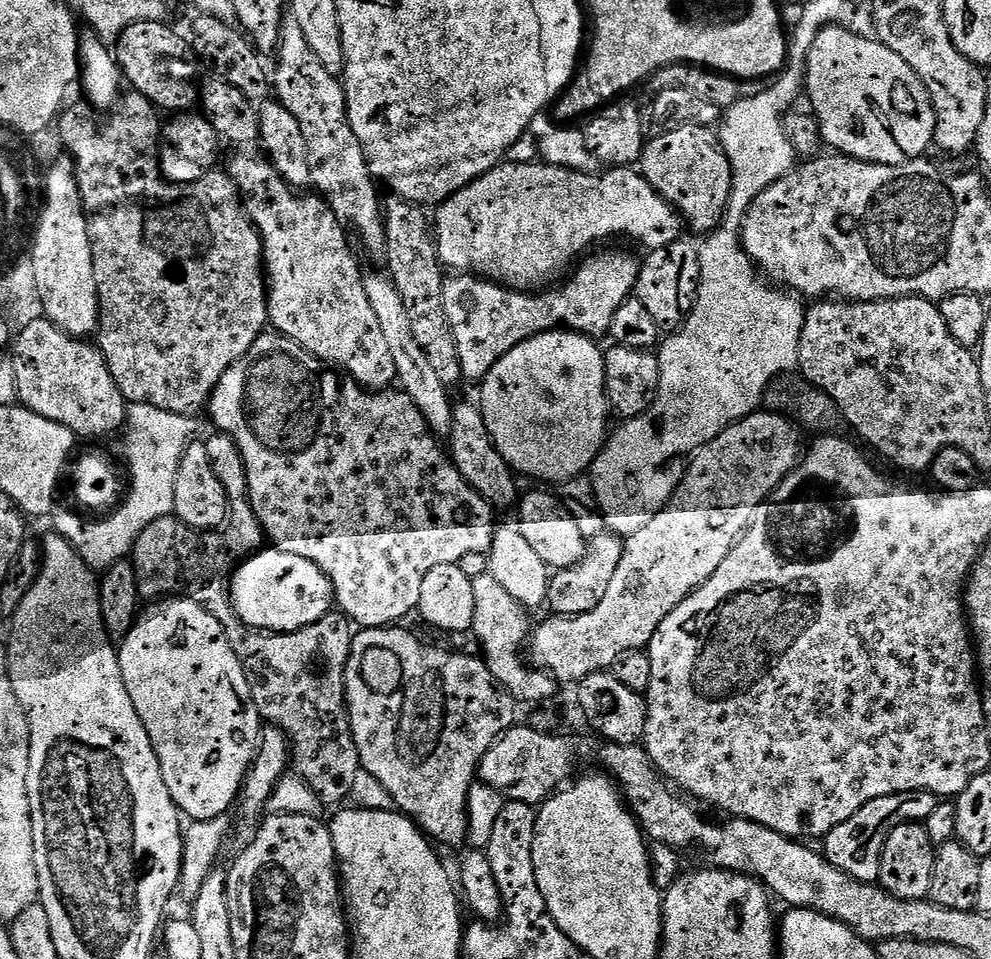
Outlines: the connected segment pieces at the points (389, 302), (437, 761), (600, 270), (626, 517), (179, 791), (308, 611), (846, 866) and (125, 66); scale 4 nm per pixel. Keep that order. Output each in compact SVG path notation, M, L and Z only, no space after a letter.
M370 270L364 272L364 285L366 286L366 296L370 298L370 306L374 309L374 314L378 317L378 322L382 326L382 334L386 337L386 343L390 346L390 354L394 358L394 366L398 377L398 384L422 410L422 416L437 436L444 438L452 430L452 410L454 400L448 397L448 388L445 377L438 375L432 367L426 354L422 351L422 346L418 346L417 339L414 338L414 330L410 326L410 314L406 310L406 302L402 298L400 289L396 287L395 281L387 275L379 276Z
M389 626L387 628L366 628L357 631L352 638L352 653L344 671L344 689L348 699L348 717L354 734L354 742L358 746L361 769L378 778L382 786L390 792L395 807L403 815L411 818L416 827L424 833L429 841L437 845L445 844L448 848L465 847L468 837L468 795L472 785L477 783L480 759L492 749L495 740L499 740L509 728L517 723L516 709L518 704L510 697L485 664L483 659L468 658L464 652L451 652L448 648L439 648L436 644L427 644L420 636L400 628L404 626Z
M600 252L590 257L580 269L577 267L571 273L572 280L563 281L564 288L557 292L544 290L539 294L506 288L495 280L471 274L449 275L444 281L446 318L458 346L463 379L483 381L488 371L506 353L514 350L514 346L544 332L555 332L561 328L593 338L607 337L611 333L614 316L635 293L640 265L641 261L635 260L628 252Z
M724 230L711 233L705 240L708 241L702 244L700 254L700 289L696 304L679 331L669 335L672 337L669 340L667 337L658 348L660 389L656 401L641 416L623 421L621 428L607 437L590 469L592 488L600 499L601 510L627 530L639 528L671 501L676 487L684 479L686 464L680 461L683 456L691 457L733 422L752 415L761 407L768 383L777 376L791 373L799 365L799 340L806 311L805 305L800 305L801 297L769 283L743 247L728 248L732 240Z
M164 598L159 601L158 607L160 609L157 612L148 612L145 616L143 613L132 625L128 637L119 645L122 682L126 682L130 702L134 702L134 710L138 710L138 718L142 718L142 726L146 726L146 734L150 734L150 742L154 746L154 754L160 763L166 790L170 790L170 798L189 821L212 821L223 817L228 812L227 808L235 800L237 803L238 797L241 795L248 769L251 768L252 761L256 759L258 745L262 739L260 711L256 709L244 667L230 646L228 633L223 623L213 616L204 605L196 603L191 598Z
M268 546L265 552L257 551L233 571L230 581L230 607L243 624L266 632L297 632L299 628L318 622L334 608L332 583L314 562L298 558L298 554L286 554L281 548Z
M924 790L895 792L889 796L874 798L874 802L866 802L866 806L862 806L862 810L854 814L854 818L846 818L846 822L834 826L834 830L823 837L822 854L847 876L853 876L863 884L876 884L880 879L880 856L892 831L903 824L928 821L937 806L937 796Z
M159 20L126 26L114 41L114 55L123 79L132 83L131 91L142 93L157 109L172 112L168 114L184 114L198 104L198 84L195 84L198 57L189 41L168 26Z

